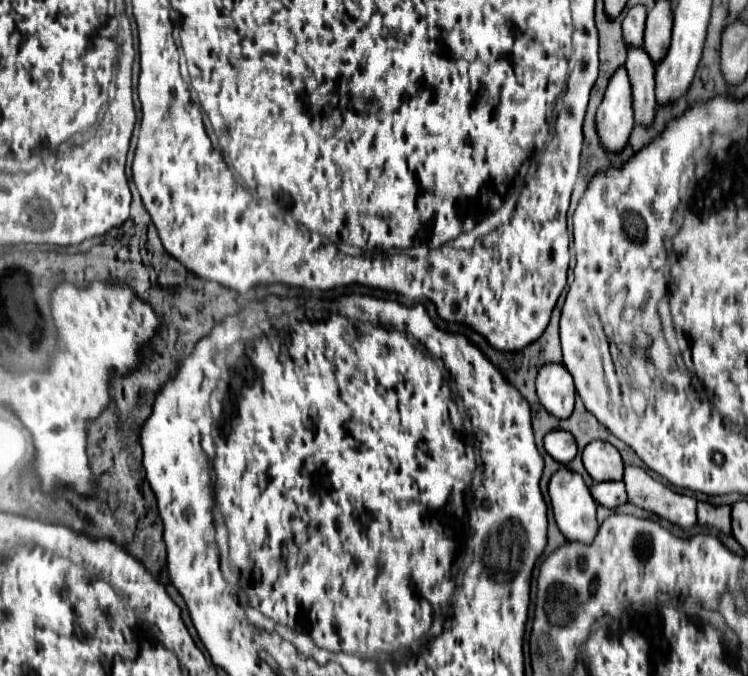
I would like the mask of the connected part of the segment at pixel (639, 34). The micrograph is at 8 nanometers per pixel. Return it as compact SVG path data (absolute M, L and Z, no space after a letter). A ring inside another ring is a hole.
M633 6L625 20L623 20L623 38L625 44L633 44L633 46L641 46L643 40L643 32L645 32L645 16L647 16L647 8L645 6Z

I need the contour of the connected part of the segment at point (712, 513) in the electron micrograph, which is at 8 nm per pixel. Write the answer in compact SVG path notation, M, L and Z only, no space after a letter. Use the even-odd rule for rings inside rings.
M699 502L697 516L699 524L713 526L725 534L731 534L731 506L713 506L707 502Z

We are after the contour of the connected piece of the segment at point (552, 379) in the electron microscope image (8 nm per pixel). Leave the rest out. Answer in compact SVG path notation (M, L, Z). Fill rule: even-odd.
M545 364L537 374L537 394L541 404L557 418L573 412L575 384L571 372L563 364Z

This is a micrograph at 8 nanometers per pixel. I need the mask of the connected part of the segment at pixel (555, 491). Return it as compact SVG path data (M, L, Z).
M559 468L551 482L549 482L549 496L551 496L551 506L553 506L553 516L555 522L559 526L559 530L563 532L563 536L571 542L581 542L581 544L591 544L593 538L597 536L599 524L597 524L597 502L593 500L589 486L585 484L583 476L567 470L567 468Z

